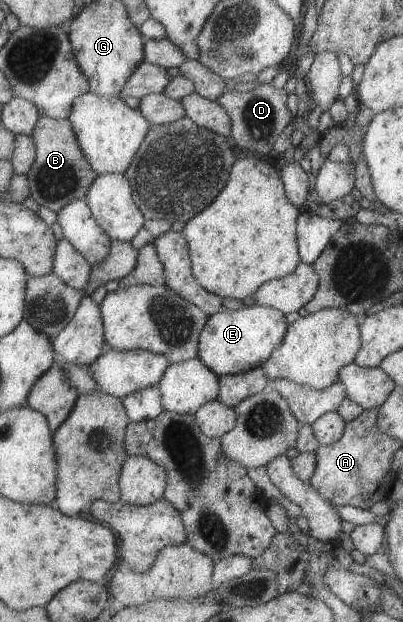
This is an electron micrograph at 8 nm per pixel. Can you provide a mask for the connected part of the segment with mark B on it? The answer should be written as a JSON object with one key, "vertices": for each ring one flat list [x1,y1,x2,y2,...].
{"vertices":[[39,116,30,133,35,157,26,173,30,197,39,207,58,212,74,199,86,197,88,187,97,177,89,167,74,138,69,120,58,120,49,116]]}

